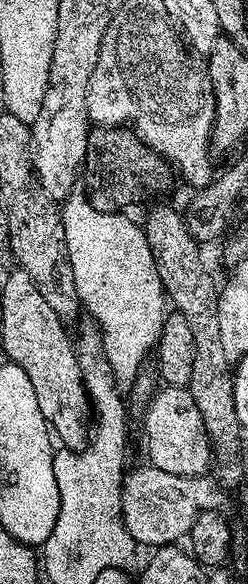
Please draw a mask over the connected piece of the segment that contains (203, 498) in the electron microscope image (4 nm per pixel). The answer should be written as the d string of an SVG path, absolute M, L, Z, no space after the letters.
M154 467L124 474L121 489L121 515L134 542L164 547L188 538L201 513L213 510L213 483L208 476L184 477Z

